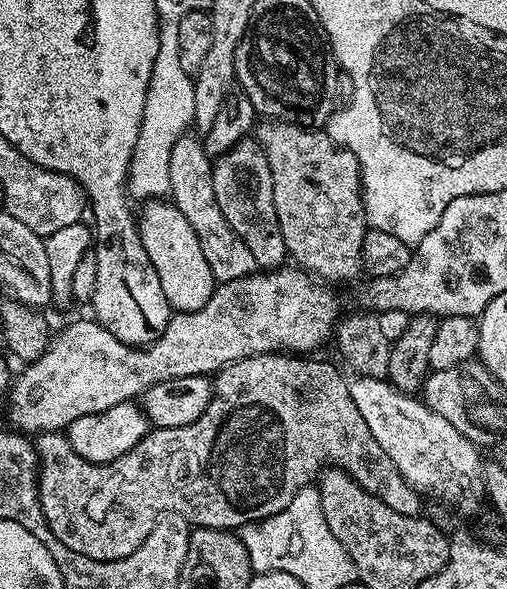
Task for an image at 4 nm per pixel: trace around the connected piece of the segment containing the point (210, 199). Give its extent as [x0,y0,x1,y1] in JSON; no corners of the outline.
[169,135,257,282]

